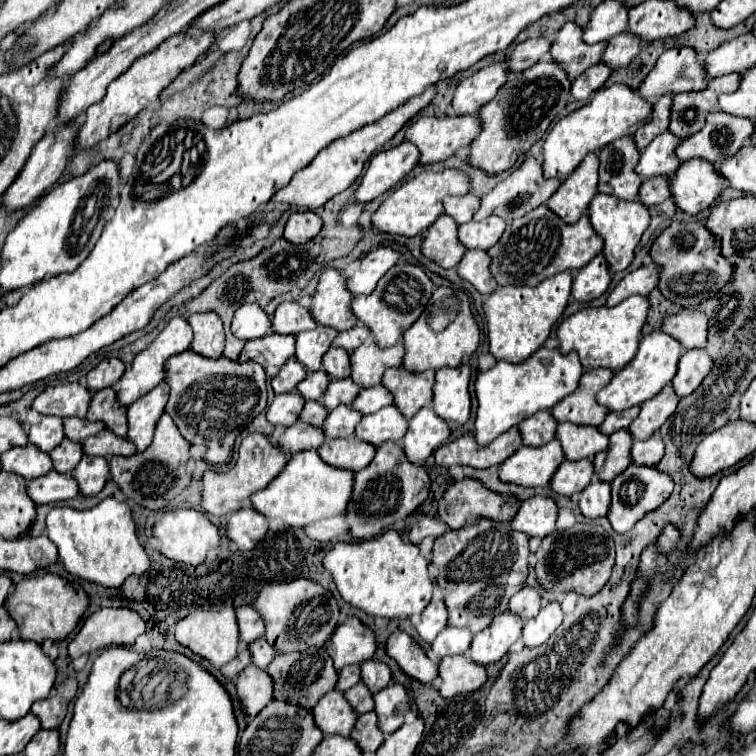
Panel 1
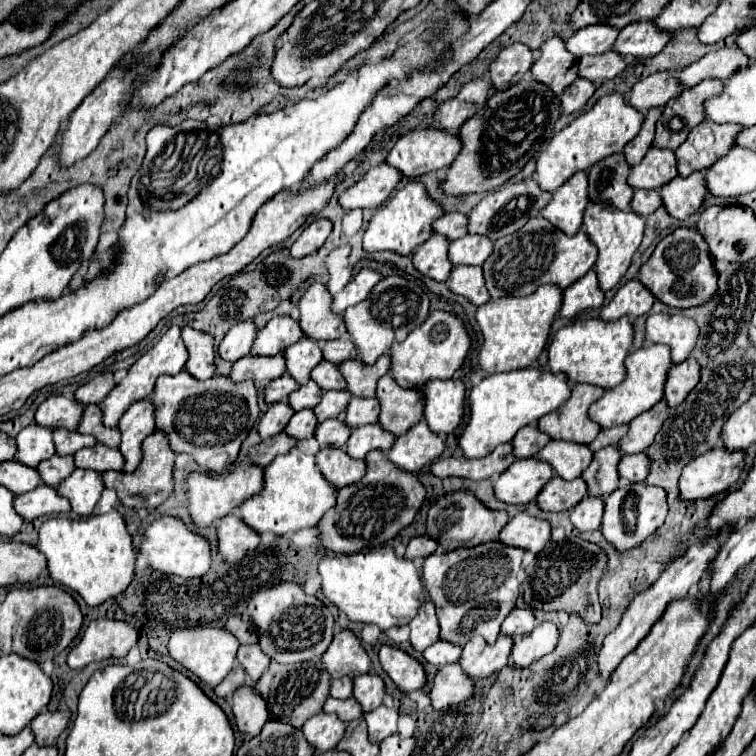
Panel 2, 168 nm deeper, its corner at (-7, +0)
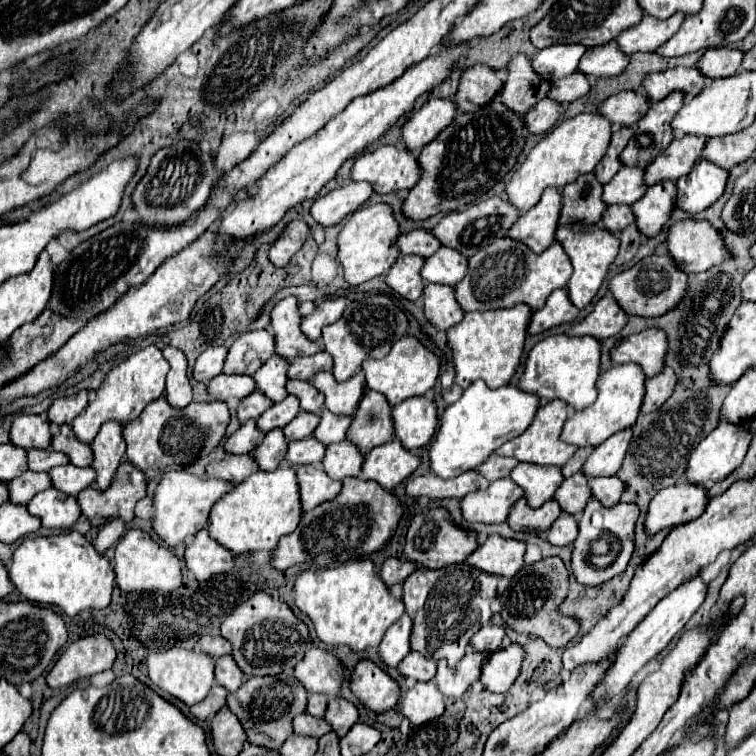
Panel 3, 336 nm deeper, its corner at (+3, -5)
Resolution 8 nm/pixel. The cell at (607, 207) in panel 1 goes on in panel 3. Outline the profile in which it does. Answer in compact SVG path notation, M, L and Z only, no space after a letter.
M562 225L556 231L556 239L564 245L572 265L574 265L574 273L568 281L568 293L570 299L574 301L574 305L578 305L578 309L584 309L592 297L598 293L604 277L608 275L610 265L614 263L618 249L620 249L620 239L610 233L608 229L578 229L578 225Z

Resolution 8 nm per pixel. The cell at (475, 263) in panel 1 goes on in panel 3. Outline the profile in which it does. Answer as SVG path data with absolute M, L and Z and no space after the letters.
M428 283L424 287L424 313L438 329L450 329L464 317L464 311L456 301L454 287L442 283Z

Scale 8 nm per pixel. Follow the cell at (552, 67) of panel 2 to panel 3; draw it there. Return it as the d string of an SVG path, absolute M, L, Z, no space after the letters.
M514 55L506 69L508 77L500 91L500 99L512 111L526 113L550 93L550 81L534 71L526 55Z

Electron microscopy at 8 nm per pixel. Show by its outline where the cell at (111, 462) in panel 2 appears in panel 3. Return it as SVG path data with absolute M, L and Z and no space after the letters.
M72 463L58 465L50 471L52 487L68 491L68 495L78 495L78 491L90 487L96 481L94 467L76 467Z

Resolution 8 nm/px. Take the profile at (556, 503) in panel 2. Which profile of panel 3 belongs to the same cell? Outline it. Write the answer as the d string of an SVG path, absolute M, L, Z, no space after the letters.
M522 497L514 503L514 507L508 515L508 523L516 531L546 531L560 517L560 513L562 513L562 509L556 503L556 499L550 499L542 507L534 509Z

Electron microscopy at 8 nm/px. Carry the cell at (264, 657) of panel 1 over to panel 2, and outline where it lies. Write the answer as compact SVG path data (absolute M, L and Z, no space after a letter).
M250 644L250 646L240 646L238 654L236 654L240 666L244 668L244 672L256 682L260 678L260 674L268 668L270 660L266 658L266 654L260 650L258 644Z

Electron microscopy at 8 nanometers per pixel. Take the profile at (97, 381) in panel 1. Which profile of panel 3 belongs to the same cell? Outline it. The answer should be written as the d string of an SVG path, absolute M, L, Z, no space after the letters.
M80 391L74 395L66 395L66 397L58 397L50 409L48 409L48 419L50 423L62 425L62 423L70 423L72 419L76 419L88 405L88 391Z

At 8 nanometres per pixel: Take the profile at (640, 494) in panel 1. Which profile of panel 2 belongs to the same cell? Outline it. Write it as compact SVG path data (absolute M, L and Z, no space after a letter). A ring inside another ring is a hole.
M620 482L620 486L604 498L604 518L602 518L602 536L604 540L616 550L616 552L628 552L632 548L638 548L660 524L664 524L664 518L668 514L668 504L666 504L666 494L658 486L648 486L648 484L630 484L630 482ZM624 514L632 518L632 522L624 522ZM636 528L636 530L634 530Z

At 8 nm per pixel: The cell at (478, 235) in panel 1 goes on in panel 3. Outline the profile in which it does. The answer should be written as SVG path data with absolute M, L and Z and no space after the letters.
M440 247L432 257L426 259L422 267L422 277L428 283L456 285L464 279L468 271L468 259L450 247Z

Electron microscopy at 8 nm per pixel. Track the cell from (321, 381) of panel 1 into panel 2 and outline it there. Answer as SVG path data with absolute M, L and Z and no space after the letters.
M308 382L304 386L300 386L296 392L292 392L288 396L288 406L294 410L294 412L300 412L304 408L314 408L322 398L322 392L320 388L316 386L316 382Z

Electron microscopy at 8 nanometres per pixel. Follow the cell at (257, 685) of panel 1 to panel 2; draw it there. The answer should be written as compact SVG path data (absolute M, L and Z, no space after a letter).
M242 686L234 692L232 714L238 730L242 732L242 740L254 738L256 734L260 734L260 730L268 722L266 704L258 694L254 694L250 686Z

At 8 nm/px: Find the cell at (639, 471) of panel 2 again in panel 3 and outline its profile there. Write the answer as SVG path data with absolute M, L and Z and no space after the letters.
M612 475L612 477L592 477L590 479L590 489L592 489L592 495L598 501L602 501L602 505L612 507L620 501L624 483L616 475Z

